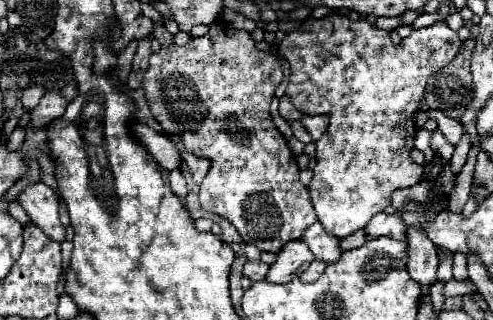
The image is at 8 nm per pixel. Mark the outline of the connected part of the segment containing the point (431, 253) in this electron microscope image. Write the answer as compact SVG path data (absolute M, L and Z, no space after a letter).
M407 225L407 239L409 239L409 259L407 271L413 281L421 285L433 285L437 281L437 251L435 245L429 241L423 229L415 229Z

